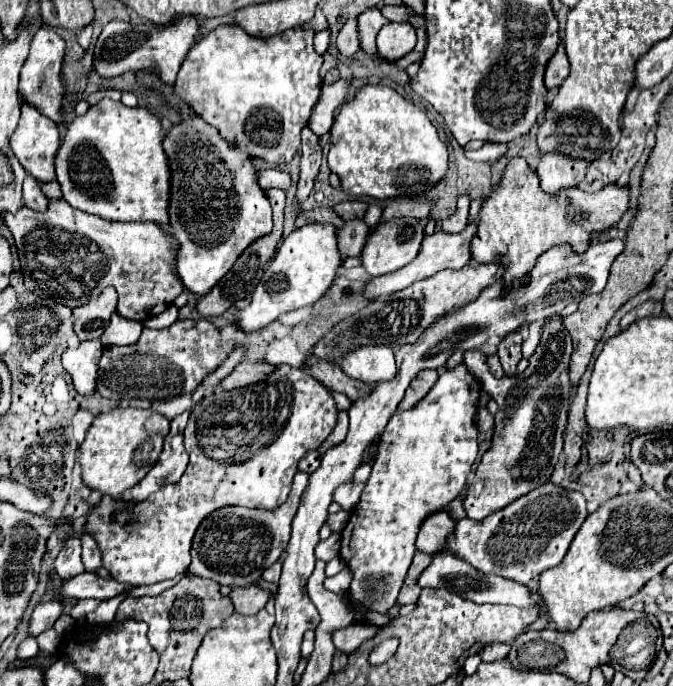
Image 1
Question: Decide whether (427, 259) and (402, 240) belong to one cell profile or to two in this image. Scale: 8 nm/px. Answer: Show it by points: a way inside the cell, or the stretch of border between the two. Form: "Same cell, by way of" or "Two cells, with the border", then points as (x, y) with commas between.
Two cells, with the border (370, 278), (394, 273), (401, 270), (401, 267), (408, 265), (413, 259), (416, 259), (421, 250), (424, 236)

